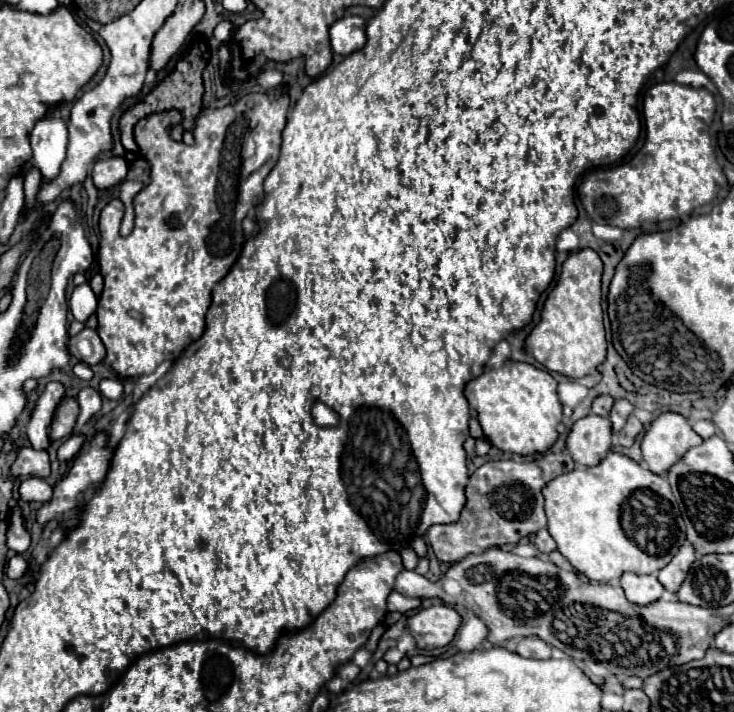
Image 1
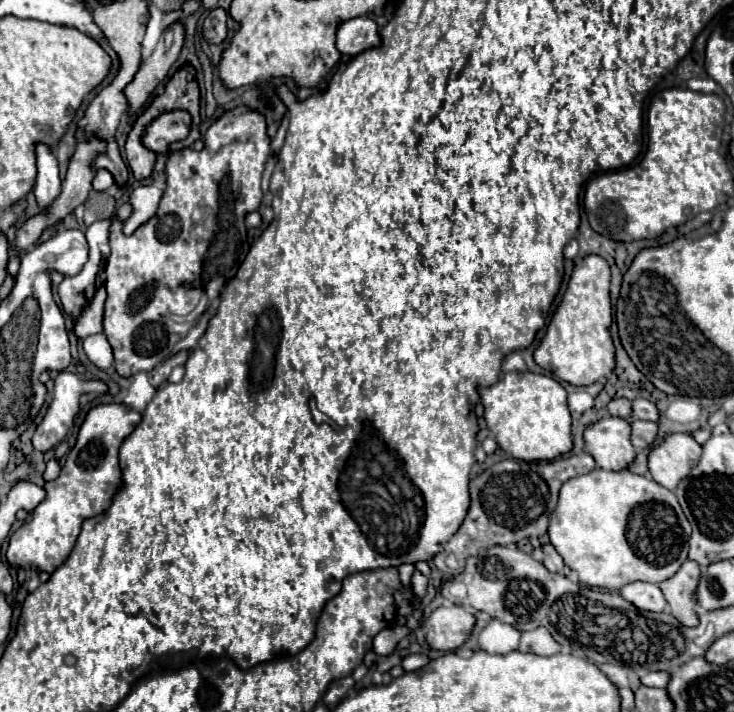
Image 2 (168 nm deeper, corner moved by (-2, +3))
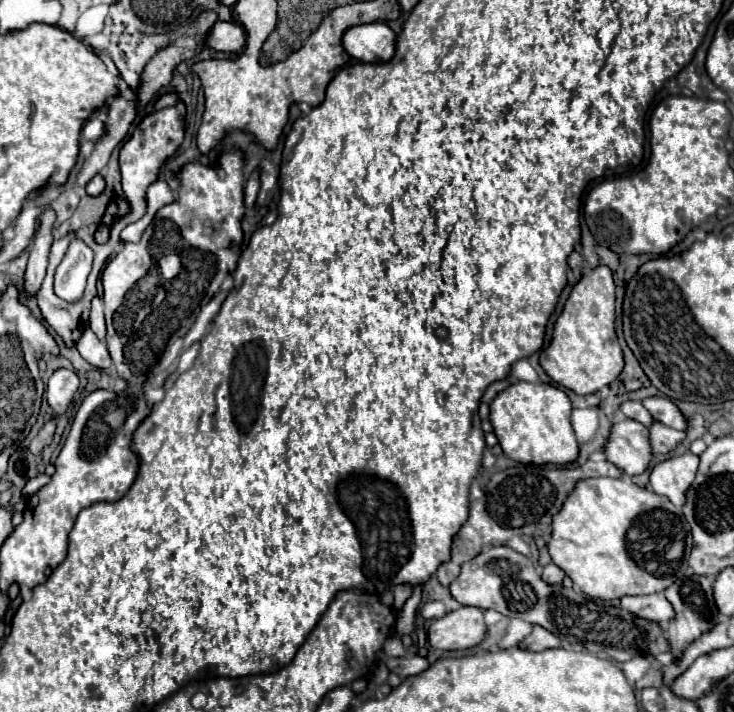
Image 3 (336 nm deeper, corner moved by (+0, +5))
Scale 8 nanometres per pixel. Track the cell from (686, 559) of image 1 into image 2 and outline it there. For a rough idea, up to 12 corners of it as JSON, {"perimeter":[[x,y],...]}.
{"perimeter":[[687,559],[659,583],[671,615],[689,627],[699,623],[695,593],[699,565]]}

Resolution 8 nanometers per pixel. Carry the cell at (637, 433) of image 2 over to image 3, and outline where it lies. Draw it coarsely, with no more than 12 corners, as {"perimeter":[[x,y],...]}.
{"perimeter":[[655,421],[649,427],[655,453],[671,453],[685,431]]}

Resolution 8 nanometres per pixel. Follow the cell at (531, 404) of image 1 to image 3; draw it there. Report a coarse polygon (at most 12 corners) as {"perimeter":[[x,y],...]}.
{"perimeter":[[513,383],[491,403],[503,453],[525,465],[579,457],[571,401]]}

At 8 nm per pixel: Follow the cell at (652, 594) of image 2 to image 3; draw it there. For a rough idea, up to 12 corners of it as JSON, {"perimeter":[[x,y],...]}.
{"perimeter":[[663,593],[623,597],[621,607],[667,625],[675,615]]}

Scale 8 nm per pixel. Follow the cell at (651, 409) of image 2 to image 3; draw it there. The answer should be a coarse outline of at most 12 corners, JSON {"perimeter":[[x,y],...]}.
{"perimeter":[[651,397],[643,405],[655,421],[687,429],[687,417],[671,399]]}

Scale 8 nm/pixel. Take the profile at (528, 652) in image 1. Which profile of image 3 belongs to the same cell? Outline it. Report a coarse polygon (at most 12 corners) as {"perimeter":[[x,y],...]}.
{"perimeter":[[539,625],[519,643],[527,651],[545,651],[561,645]]}

